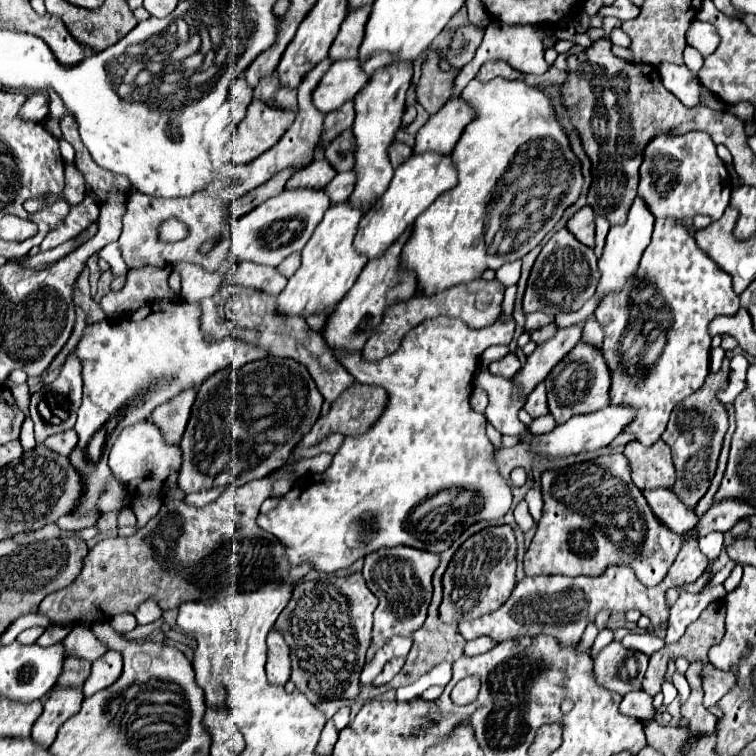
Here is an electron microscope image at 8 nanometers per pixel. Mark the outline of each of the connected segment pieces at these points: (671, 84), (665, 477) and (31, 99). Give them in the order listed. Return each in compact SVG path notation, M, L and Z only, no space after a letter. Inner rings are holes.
M671 65L671 73L669 71L663 71L659 67L659 73L661 73L661 79L663 79L663 85L675 93L685 105L697 105L699 103L699 79L695 75L691 75L691 71L681 65Z
M631 441L625 445L627 451L623 451L633 467L633 483L643 489L671 489L675 483L675 465L671 461L671 449L665 445L665 441L657 441L651 447L641 445L639 441Z
M31 93L27 97L27 101L21 105L21 113L19 113L23 119L27 121L41 121L49 115L49 101L43 93Z

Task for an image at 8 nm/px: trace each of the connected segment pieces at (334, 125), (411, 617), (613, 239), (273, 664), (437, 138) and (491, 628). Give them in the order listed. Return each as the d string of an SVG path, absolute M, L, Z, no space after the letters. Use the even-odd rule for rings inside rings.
M347 101L339 109L327 113L325 115L325 121L323 121L323 133L321 133L321 141L317 145L317 153L323 155L327 143L331 143L341 131L345 131L347 127L351 127L353 125L353 119L355 119L353 101Z
M381 547L369 555L365 555L363 577L371 593L379 599L379 605L373 613L373 633L371 647L367 651L367 661L393 637L393 635L411 635L417 631L427 615L427 607L431 603L431 577L439 565L437 553L427 553L411 547Z
M637 197L631 211L629 211L629 219L627 225L617 225L609 229L607 241L605 241L605 249L603 255L599 259L599 285L597 285L597 297L607 297L611 293L619 293L619 289L623 289L623 285L627 283L627 279L631 277L631 273L635 273L635 269L639 267L639 259L645 251L645 247L651 241L651 233L653 233L653 215L647 209L647 205Z
M271 629L267 635L267 681L271 685L285 685L291 677L291 659L289 647L283 641L281 633Z
M449 99L429 121L417 131L413 153L439 153L449 155L455 141L471 121L473 109L461 99Z
M686 534L687 539L671 565L667 577L655 585L645 587L635 579L635 573L627 565L611 565L607 571L599 577L525 577L521 579L511 597L493 613L487 613L475 621L463 621L459 623L461 635L471 641L481 635L489 635L495 641L509 641L519 637L535 637L535 635L551 635L559 641L559 645L567 647L581 639L585 627L595 619L595 615L603 609L609 609L611 615L623 615L629 609L637 609L643 615L651 619L655 627L667 623L669 619L669 607L665 603L665 591L695 581L705 567L709 565L707 557L701 553L698 546L698 539L695 535Z

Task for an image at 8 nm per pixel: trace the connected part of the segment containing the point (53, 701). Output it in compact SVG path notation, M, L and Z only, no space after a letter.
M55 689L43 703L43 713L35 721L31 739L45 749L55 741L59 727L81 709L83 693L79 689Z

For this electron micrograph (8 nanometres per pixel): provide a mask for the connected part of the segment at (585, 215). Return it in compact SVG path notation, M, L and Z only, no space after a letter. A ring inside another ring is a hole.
M581 207L569 221L567 221L567 229L587 247L593 247L595 241L593 241L593 235L595 235L595 213L591 207Z

